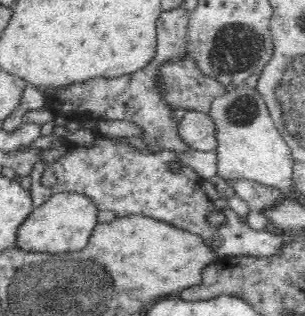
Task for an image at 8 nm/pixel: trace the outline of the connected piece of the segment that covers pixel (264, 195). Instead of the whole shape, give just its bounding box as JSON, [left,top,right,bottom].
[226,180,285,211]

